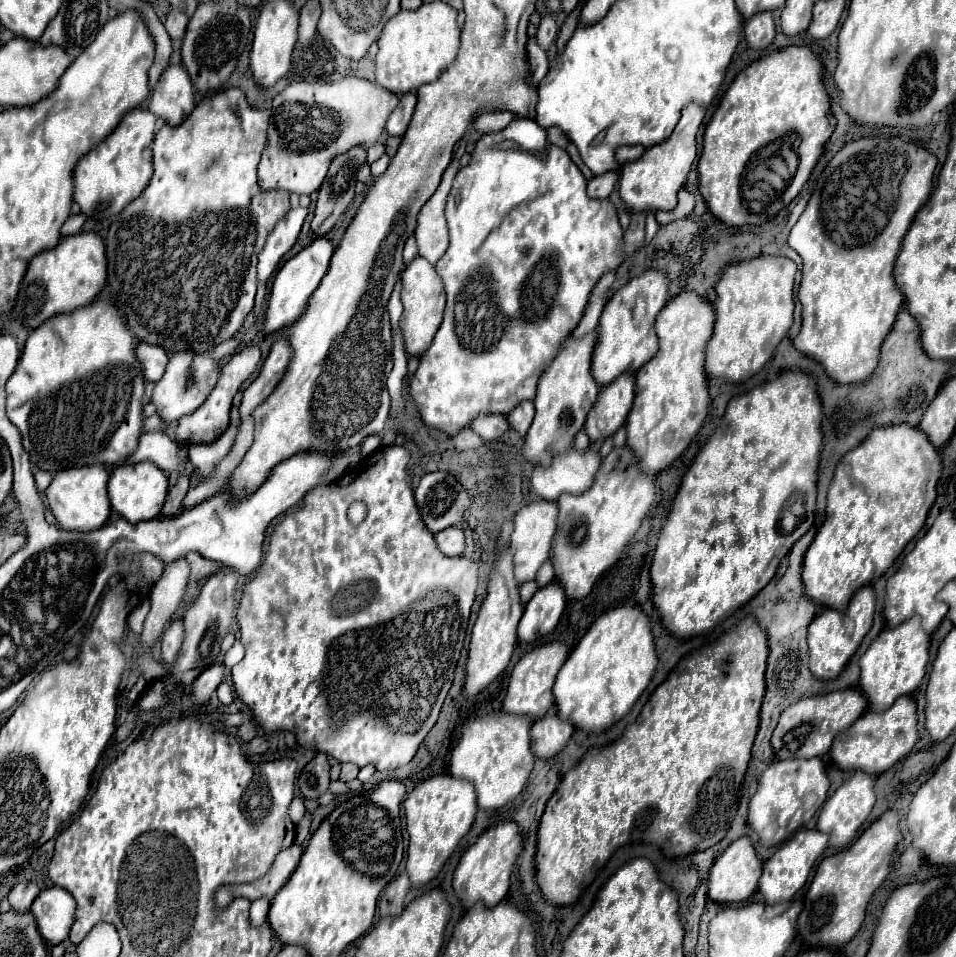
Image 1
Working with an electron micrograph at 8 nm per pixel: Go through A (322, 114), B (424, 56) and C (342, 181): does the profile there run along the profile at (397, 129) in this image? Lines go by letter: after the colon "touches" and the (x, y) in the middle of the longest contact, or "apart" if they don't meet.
A: touches (389, 115)
B: touches (406, 92)
C: apart

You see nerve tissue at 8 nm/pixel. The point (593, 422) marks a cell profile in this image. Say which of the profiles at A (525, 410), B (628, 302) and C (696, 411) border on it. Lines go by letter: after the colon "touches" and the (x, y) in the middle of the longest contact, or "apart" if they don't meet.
A: apart
B: touches (617, 377)
C: touches (632, 400)

